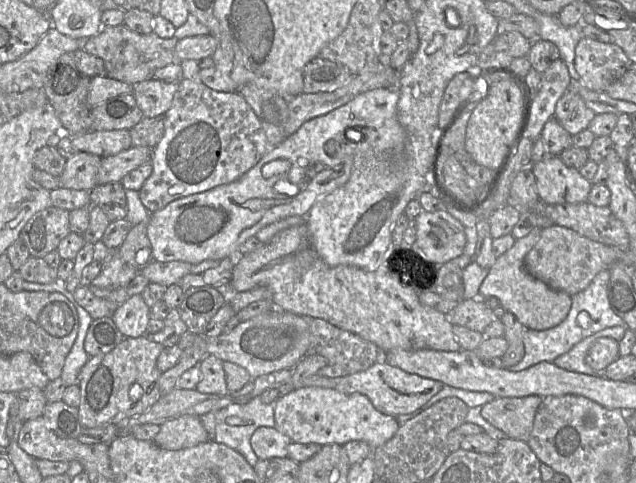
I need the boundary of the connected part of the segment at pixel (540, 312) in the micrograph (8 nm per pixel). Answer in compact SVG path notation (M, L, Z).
M535 227L525 237L515 240L508 251L496 258L479 288L479 298L485 296L498 298L505 311L511 312L524 327L537 331L547 330L562 323L572 304L570 295L552 289L531 276L525 269L524 258L538 241L541 230Z

